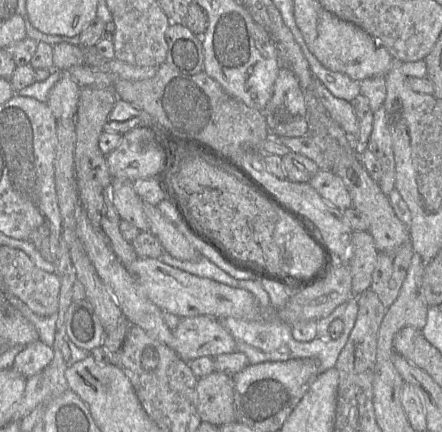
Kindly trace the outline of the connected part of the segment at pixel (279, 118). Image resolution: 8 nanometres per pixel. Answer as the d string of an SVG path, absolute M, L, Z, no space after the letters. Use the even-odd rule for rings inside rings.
M281 66L263 115L270 132L276 136L302 137L309 133L306 99L288 66Z

